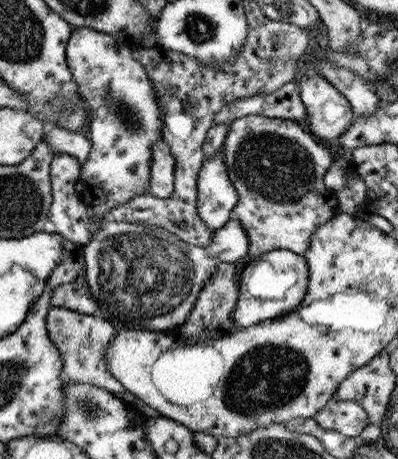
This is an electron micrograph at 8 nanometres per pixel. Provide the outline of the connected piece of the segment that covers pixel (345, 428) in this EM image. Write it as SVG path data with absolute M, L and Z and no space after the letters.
M332 398L313 419L324 430L335 430L347 437L358 437L370 423L366 411L358 403Z

